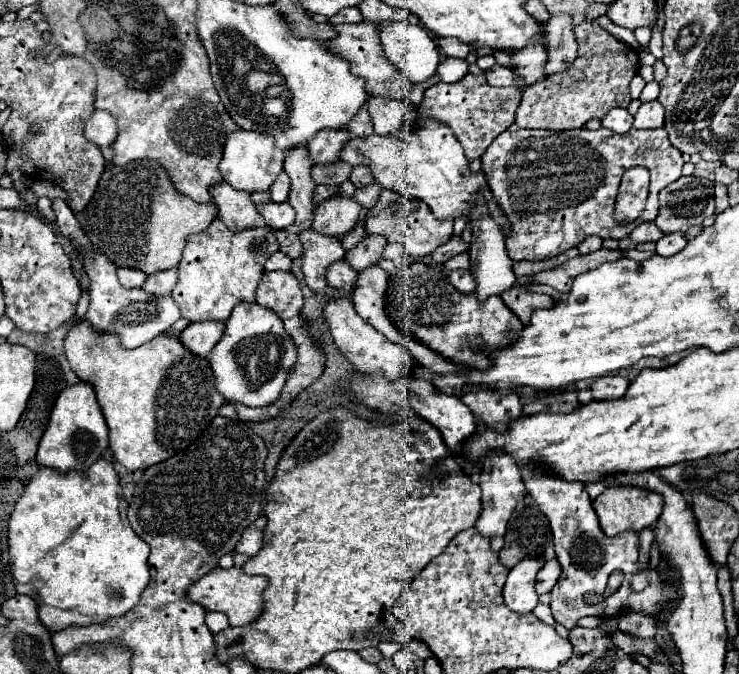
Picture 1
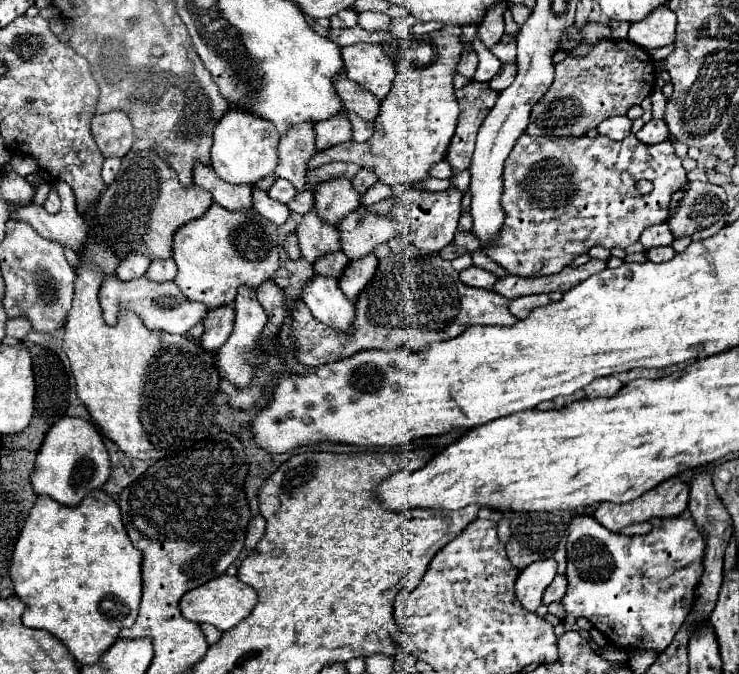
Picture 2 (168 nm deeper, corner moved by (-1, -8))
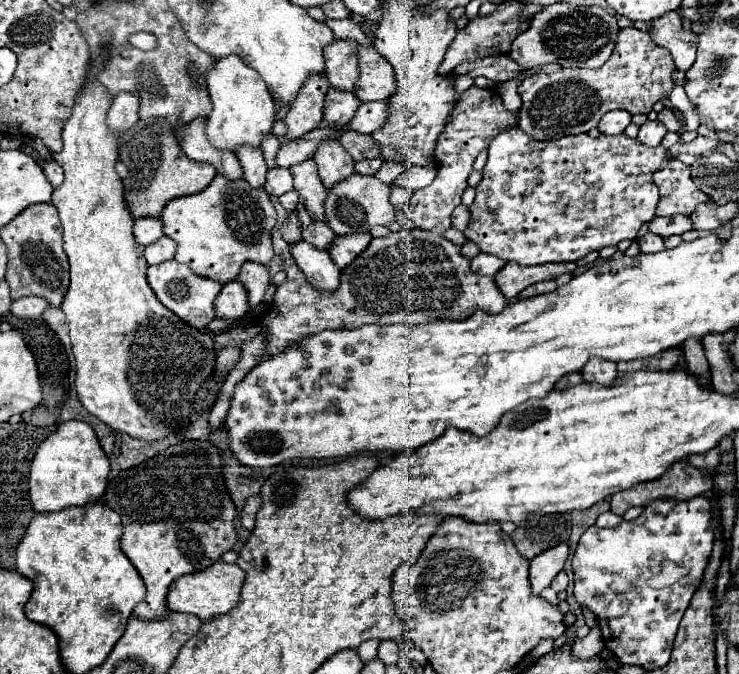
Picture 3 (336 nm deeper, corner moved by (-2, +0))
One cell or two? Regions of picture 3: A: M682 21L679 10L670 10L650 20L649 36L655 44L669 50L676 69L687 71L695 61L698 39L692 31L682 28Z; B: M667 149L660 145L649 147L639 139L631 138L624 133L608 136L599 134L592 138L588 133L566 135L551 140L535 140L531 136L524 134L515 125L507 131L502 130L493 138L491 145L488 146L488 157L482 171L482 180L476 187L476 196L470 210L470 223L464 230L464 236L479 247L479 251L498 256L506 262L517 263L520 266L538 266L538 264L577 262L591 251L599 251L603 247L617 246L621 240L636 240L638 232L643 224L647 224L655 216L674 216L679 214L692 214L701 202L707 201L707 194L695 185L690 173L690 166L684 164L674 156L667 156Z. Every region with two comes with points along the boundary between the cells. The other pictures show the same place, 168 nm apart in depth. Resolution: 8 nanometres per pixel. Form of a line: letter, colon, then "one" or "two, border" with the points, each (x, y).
A: one
B: two, border (676, 159), (660, 168), (651, 177), (659, 193), (655, 210), (656, 215)

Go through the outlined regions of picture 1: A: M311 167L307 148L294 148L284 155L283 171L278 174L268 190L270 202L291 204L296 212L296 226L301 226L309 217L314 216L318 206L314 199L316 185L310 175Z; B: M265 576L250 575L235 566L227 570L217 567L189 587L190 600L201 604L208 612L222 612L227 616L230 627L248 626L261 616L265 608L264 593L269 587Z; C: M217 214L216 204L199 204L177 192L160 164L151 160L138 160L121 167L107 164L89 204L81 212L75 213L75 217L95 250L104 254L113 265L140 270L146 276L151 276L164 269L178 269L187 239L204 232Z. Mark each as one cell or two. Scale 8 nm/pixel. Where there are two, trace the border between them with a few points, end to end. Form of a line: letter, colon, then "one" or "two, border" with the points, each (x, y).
A: two, border (283, 170), (289, 178), (288, 201)
B: one
C: one

